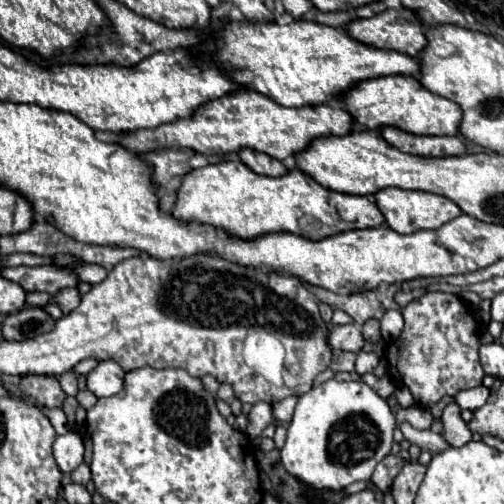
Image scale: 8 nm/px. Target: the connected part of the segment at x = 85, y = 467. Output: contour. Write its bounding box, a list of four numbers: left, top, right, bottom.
[72,463,92,485]

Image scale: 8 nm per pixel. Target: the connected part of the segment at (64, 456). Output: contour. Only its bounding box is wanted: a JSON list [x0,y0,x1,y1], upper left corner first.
[54,433,84,473]

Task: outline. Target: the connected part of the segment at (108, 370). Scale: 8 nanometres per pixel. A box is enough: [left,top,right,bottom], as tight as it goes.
[86,359,124,397]

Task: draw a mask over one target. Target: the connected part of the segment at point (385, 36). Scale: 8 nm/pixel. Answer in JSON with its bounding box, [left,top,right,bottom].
[346,9,426,57]

